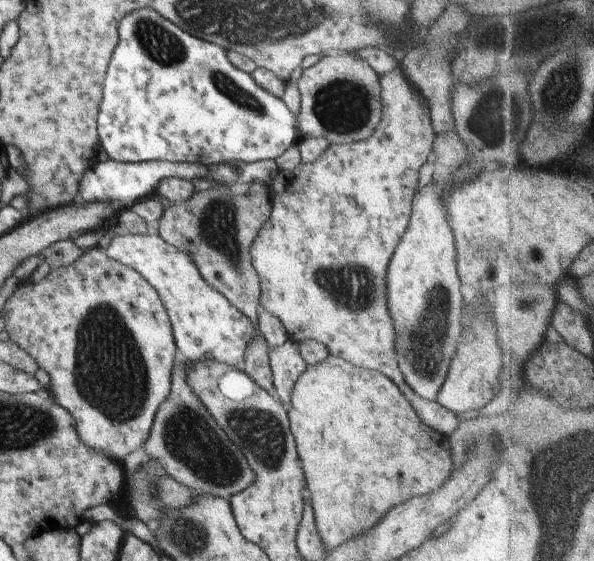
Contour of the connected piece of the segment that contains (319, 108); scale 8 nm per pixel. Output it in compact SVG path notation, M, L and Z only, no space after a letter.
M332 53L303 71L297 82L300 108L296 123L301 137L324 138L333 144L367 140L382 116L382 83L365 60Z

